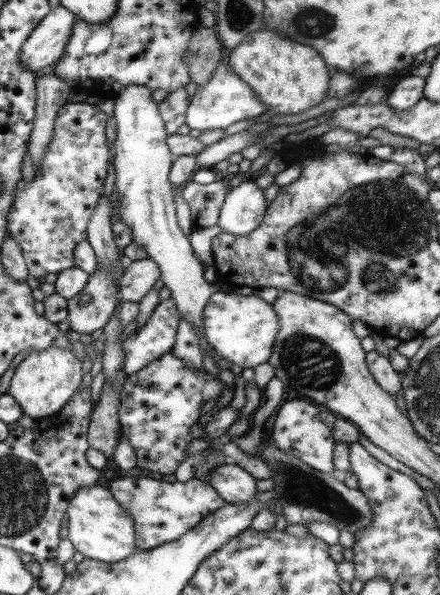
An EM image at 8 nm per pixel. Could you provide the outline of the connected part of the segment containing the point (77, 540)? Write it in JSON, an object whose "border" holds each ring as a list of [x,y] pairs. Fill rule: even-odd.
{"border":[[[97,484],[77,489],[69,500],[67,513],[67,539],[75,551],[84,558],[102,562],[117,562],[137,551],[135,547],[135,529],[133,519],[113,499],[108,488]]]}

